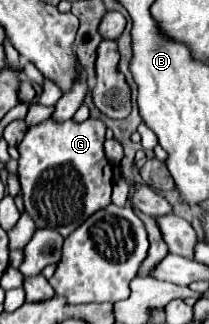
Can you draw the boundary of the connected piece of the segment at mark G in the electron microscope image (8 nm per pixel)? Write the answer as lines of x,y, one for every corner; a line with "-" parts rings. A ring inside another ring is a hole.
49,118
27,130
19,144
19,182
25,212
33,218
37,228
51,228
61,236
69,236
93,212
111,204
113,168
107,166
103,142
105,124
93,118
81,124
73,120
59,124
-
67,168
77,174
65,174

